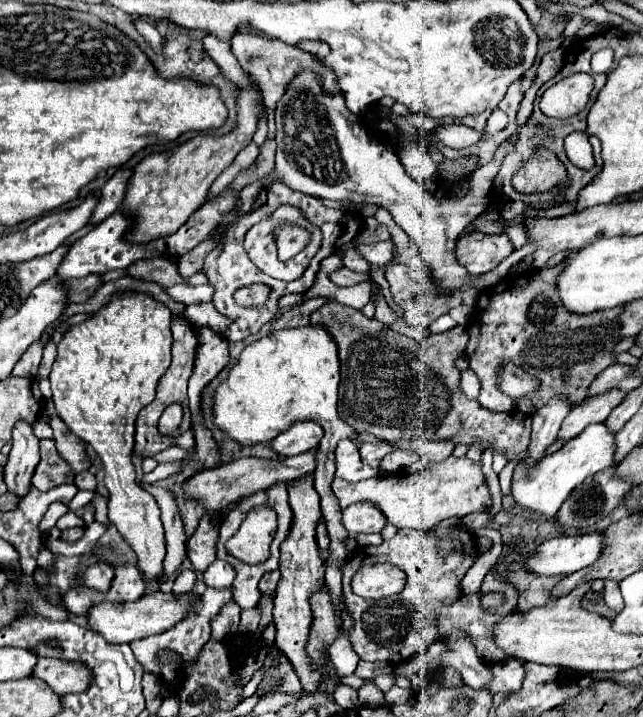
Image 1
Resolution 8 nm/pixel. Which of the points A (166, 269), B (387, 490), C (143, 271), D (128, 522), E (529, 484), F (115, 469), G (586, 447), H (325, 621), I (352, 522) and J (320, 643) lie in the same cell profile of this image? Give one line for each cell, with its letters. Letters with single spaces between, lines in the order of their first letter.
A C
B
D F
E G
H J
I

